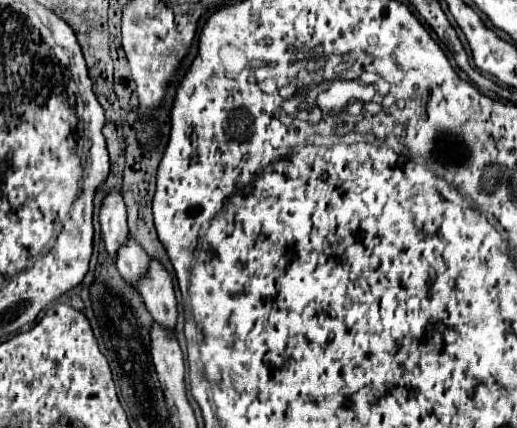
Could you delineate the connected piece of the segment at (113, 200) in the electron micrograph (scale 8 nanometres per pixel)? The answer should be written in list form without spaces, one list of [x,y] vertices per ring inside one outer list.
[[[112,192],[104,198],[104,206],[100,210],[100,226],[102,226],[106,252],[116,262],[120,246],[124,246],[128,242],[126,208],[124,208],[120,192]]]

